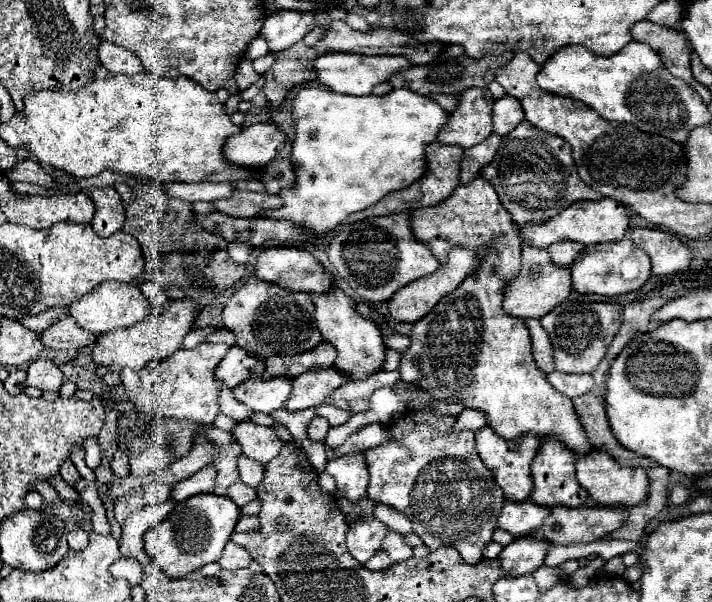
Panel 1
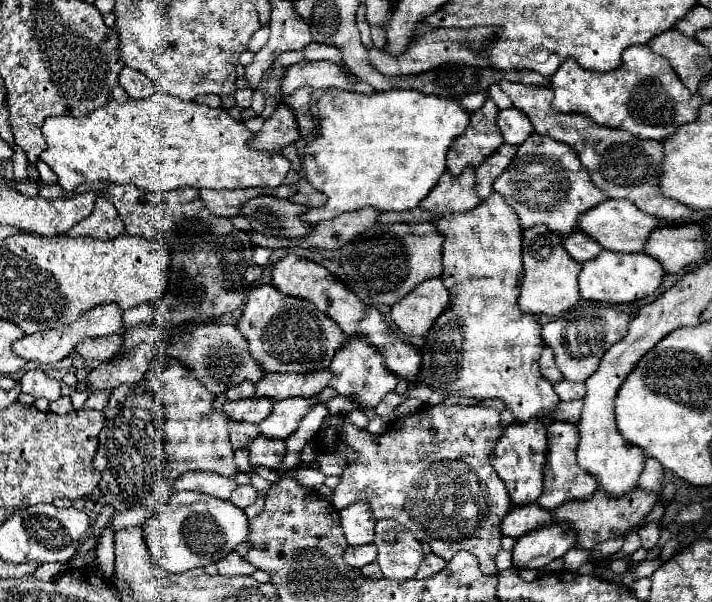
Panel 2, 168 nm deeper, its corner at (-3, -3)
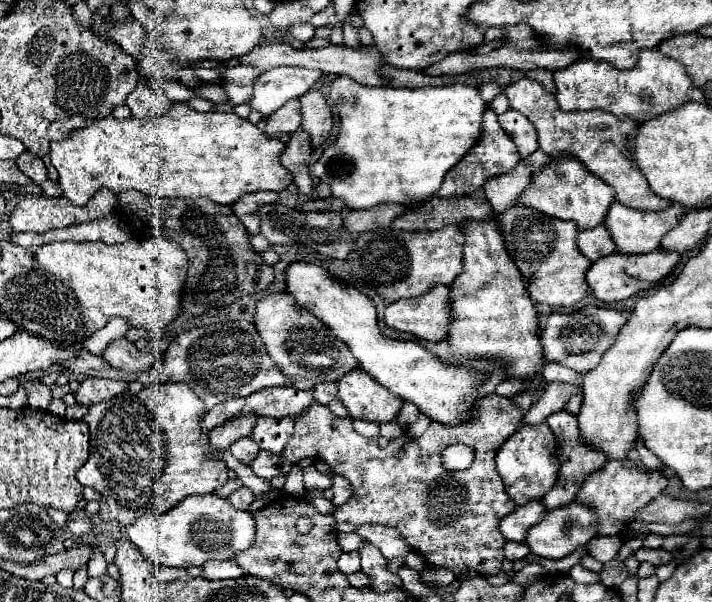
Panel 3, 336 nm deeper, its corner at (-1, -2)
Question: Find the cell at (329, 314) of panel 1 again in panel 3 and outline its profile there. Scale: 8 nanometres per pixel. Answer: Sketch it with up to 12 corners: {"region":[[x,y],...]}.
{"region":[[363,370],[345,374],[339,400],[351,418],[395,422],[403,400]]}

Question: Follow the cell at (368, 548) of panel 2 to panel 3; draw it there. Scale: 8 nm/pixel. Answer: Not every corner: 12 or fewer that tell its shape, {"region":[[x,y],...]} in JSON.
{"region":[[357,552],[341,554],[337,568],[343,574],[361,570]]}

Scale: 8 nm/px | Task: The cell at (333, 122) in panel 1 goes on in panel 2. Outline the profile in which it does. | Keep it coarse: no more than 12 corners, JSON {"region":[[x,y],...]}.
{"region":[[329,89],[303,173],[345,211],[407,211],[469,125],[455,99]]}

